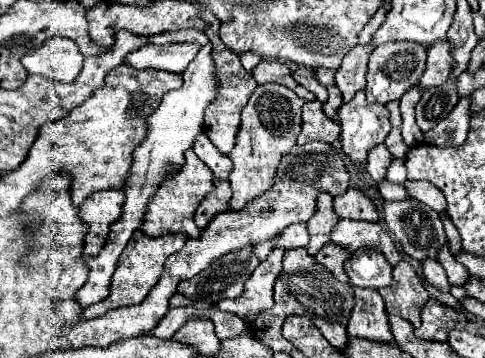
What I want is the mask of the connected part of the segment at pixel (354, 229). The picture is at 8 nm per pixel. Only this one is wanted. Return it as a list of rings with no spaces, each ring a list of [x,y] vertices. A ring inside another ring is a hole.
[[[340,219],[334,225],[332,233],[330,233],[330,241],[338,243],[344,249],[348,249],[350,253],[354,253],[354,251],[358,251],[362,247],[380,249],[392,265],[396,265],[400,261],[400,255],[398,255],[398,251],[394,247],[392,237],[378,223]]]

